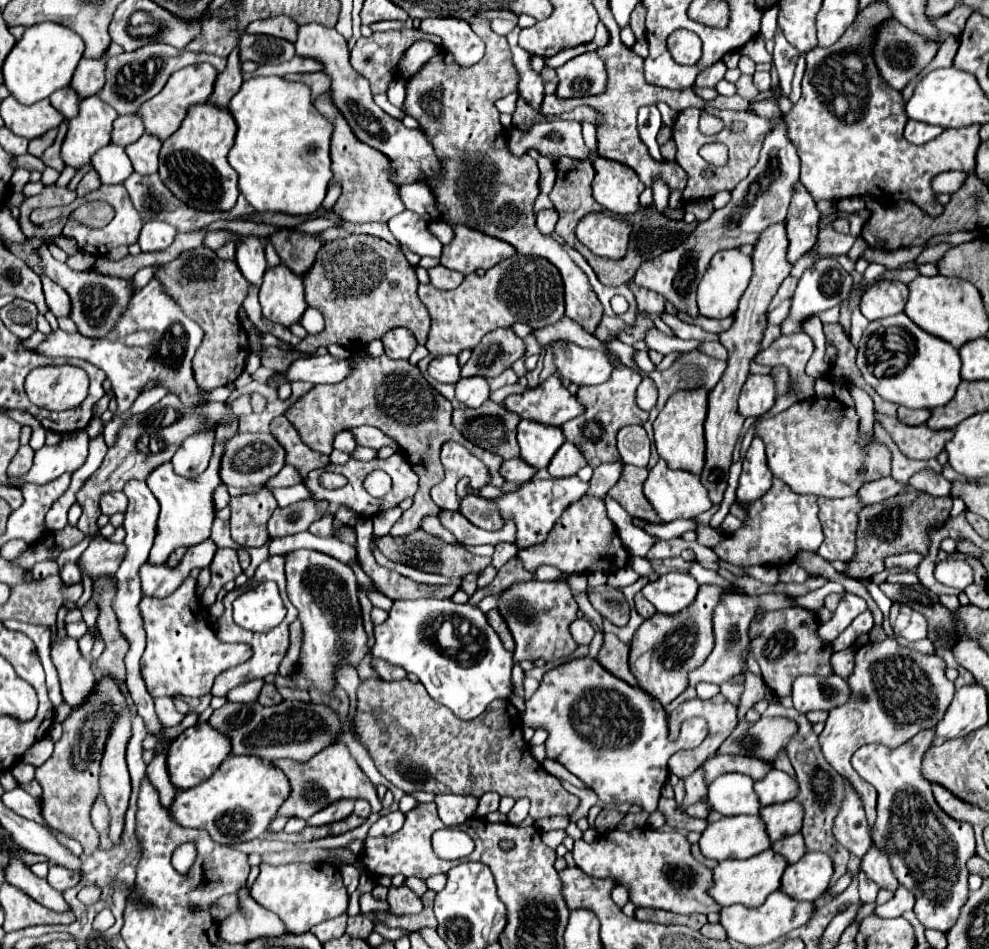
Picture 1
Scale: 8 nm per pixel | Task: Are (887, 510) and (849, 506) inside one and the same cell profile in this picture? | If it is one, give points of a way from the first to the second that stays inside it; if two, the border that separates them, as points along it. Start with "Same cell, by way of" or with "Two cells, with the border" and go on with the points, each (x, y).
Two cells, with the border (846, 564), (850, 563), (850, 561), (852, 561), (852, 559), (854, 559), (855, 557), (855, 536), (858, 528), (859, 514), (865, 506)

